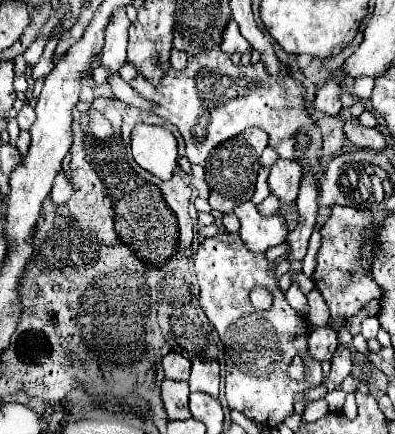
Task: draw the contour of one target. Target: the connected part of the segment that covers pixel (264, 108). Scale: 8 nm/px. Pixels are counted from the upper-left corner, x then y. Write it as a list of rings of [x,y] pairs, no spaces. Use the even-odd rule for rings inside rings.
[[[220,47],[204,49],[198,55],[188,57],[184,71],[168,69],[158,85],[152,85],[146,77],[136,75],[130,81],[130,87],[144,99],[154,101],[154,113],[172,125],[178,127],[180,135],[186,141],[186,157],[192,165],[204,165],[208,153],[218,147],[222,141],[242,133],[248,127],[260,127],[270,137],[270,147],[282,159],[296,159],[320,187],[322,165],[320,165],[320,147],[322,133],[316,125],[316,119],[306,107],[304,85],[292,75],[284,73],[280,79],[268,75],[262,61],[248,65],[234,65],[230,55]],[[298,135],[306,135],[306,145],[298,145]]]

